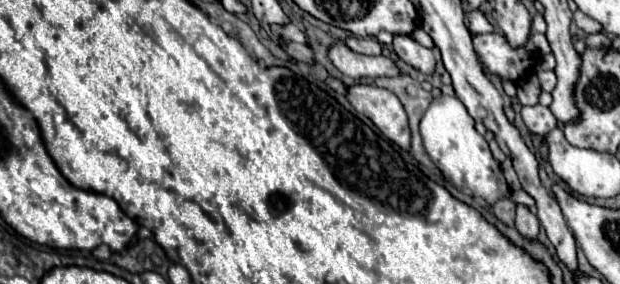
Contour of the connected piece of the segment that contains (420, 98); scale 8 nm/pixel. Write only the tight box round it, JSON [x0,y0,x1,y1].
[375,76,439,176]

